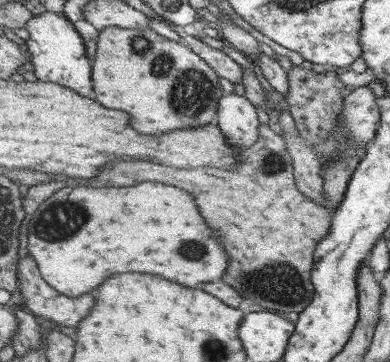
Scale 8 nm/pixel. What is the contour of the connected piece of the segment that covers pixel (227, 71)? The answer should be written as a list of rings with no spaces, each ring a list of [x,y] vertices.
[[[165,19],[163,22],[175,30],[178,36],[182,37],[182,43],[188,45],[188,47],[194,51],[194,54],[203,57],[203,59],[216,70],[218,76],[226,78],[226,80],[229,80],[233,84],[244,83],[244,69],[236,60],[232,60],[228,54],[222,53],[222,51],[200,41],[199,36],[187,35],[183,31],[182,26]]]

